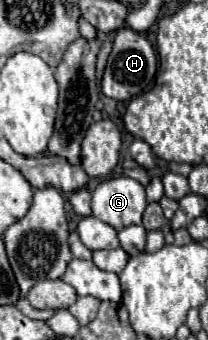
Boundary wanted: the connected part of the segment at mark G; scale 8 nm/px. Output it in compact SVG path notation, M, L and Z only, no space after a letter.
M124 175L104 179L92 191L94 217L112 225L116 231L142 225L142 213L146 209L144 187Z

